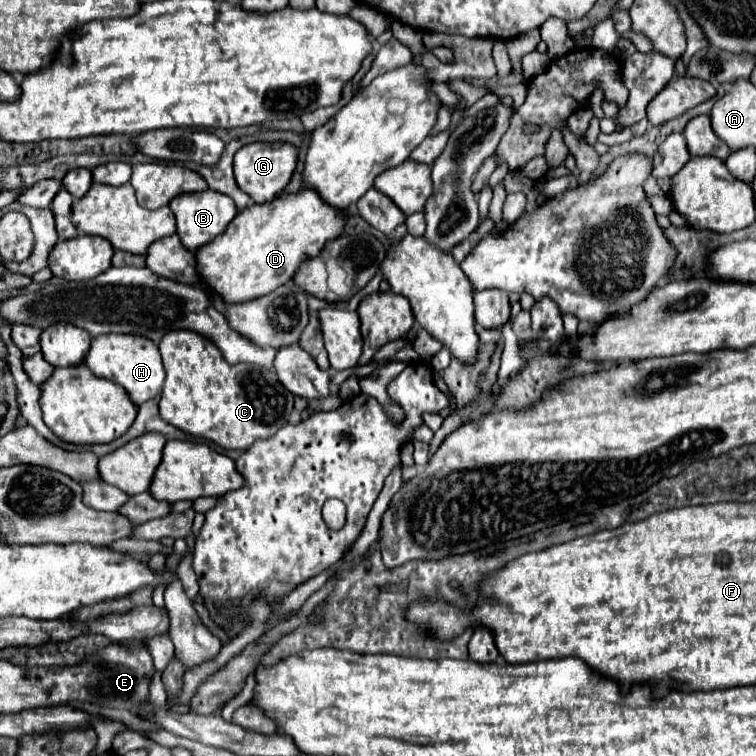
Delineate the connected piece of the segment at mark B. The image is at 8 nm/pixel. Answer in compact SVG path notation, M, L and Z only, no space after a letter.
M206 189L200 193L182 193L170 201L170 209L176 217L176 227L178 227L176 233L188 251L198 251L200 247L208 245L212 239L222 235L226 225L238 213L234 201L228 195L220 191L212 191L212 189Z

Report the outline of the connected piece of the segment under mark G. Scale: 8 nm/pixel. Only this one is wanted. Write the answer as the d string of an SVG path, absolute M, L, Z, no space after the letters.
M288 141L274 143L250 143L238 149L234 155L234 177L238 187L248 193L256 203L274 199L290 181L294 169L298 165L298 147Z

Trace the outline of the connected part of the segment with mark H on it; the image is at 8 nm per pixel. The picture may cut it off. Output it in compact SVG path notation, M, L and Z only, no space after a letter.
M98 335L92 339L92 347L84 363L86 367L90 367L90 371L94 371L94 375L102 375L120 383L128 391L134 405L142 405L144 401L158 397L164 385L164 365L158 345L150 339L144 339L142 335Z

